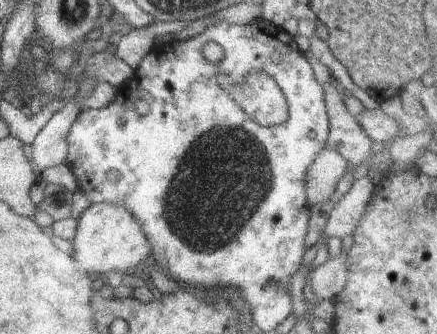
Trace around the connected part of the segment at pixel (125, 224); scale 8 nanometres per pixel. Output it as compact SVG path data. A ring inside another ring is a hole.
M102 202L92 204L77 217L74 237L71 239L73 252L70 254L90 279L92 275L106 281L106 273L125 273L129 267L136 267L149 256L149 241L137 219L122 206Z

